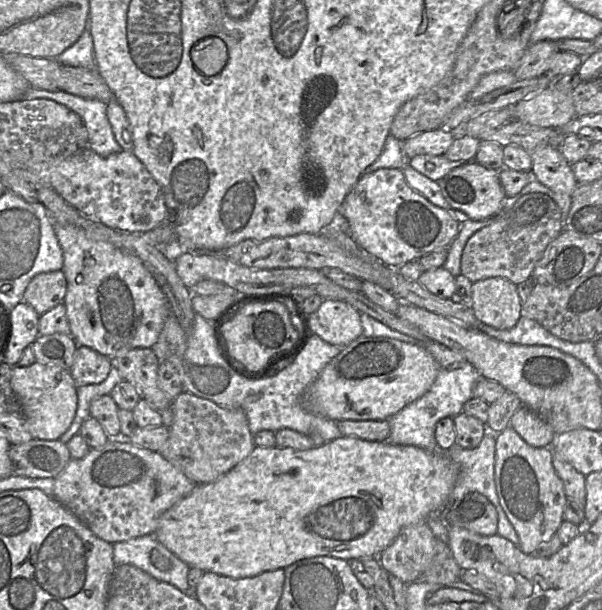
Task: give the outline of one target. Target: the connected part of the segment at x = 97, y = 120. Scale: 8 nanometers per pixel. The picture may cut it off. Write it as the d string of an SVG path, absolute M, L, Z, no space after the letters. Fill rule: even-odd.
M29 88L22 99L33 100L45 98L60 103L83 120L88 131L88 148L102 157L122 151L115 139L107 117L107 104L97 99L87 99L65 91L47 91Z

